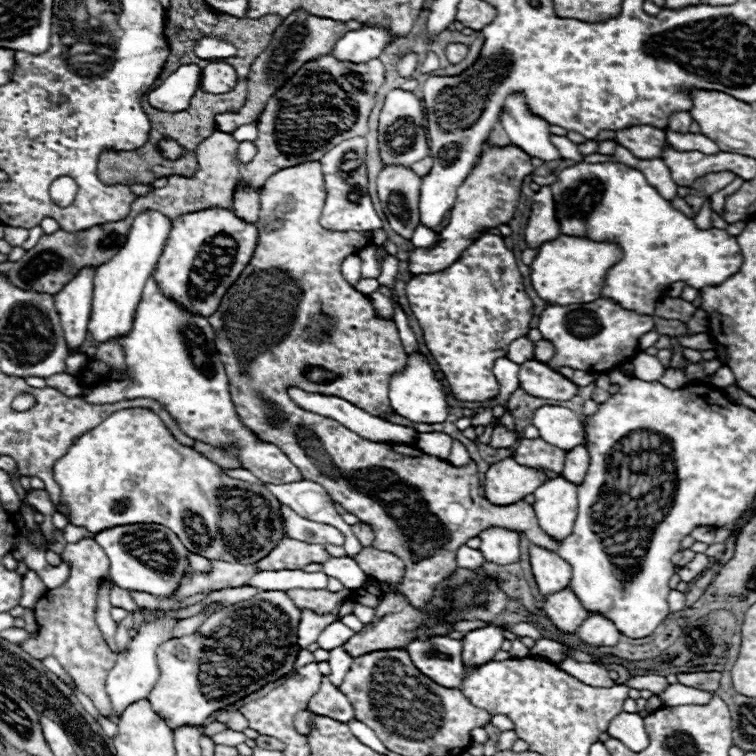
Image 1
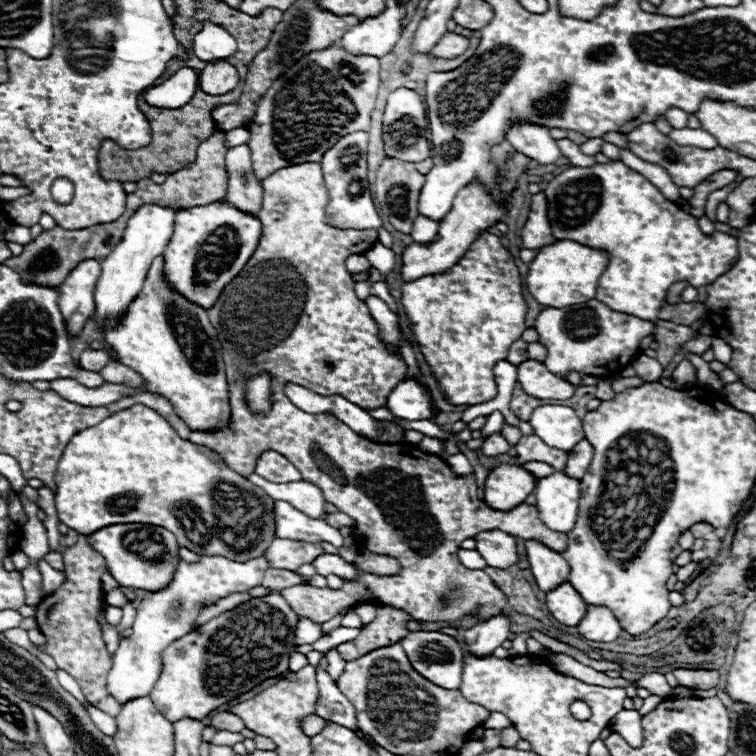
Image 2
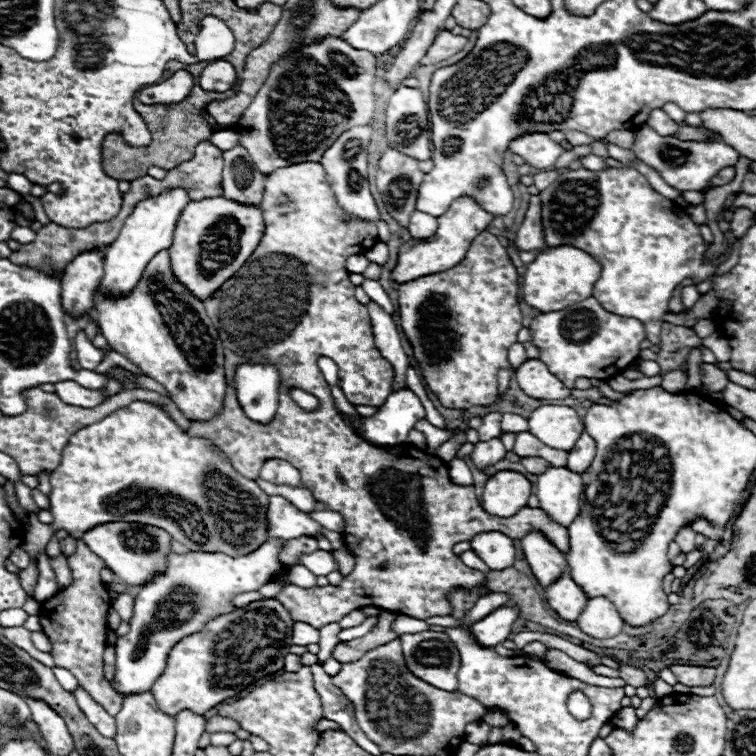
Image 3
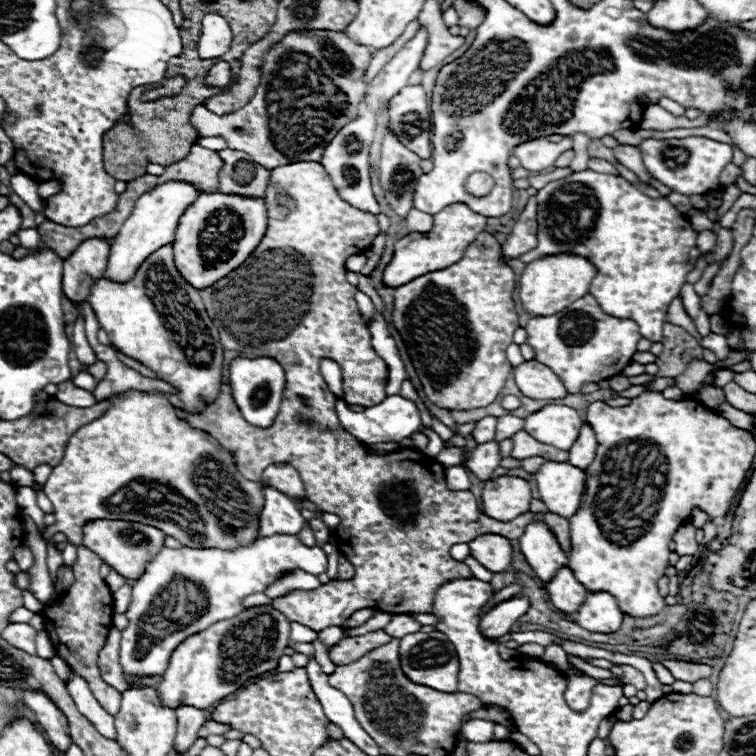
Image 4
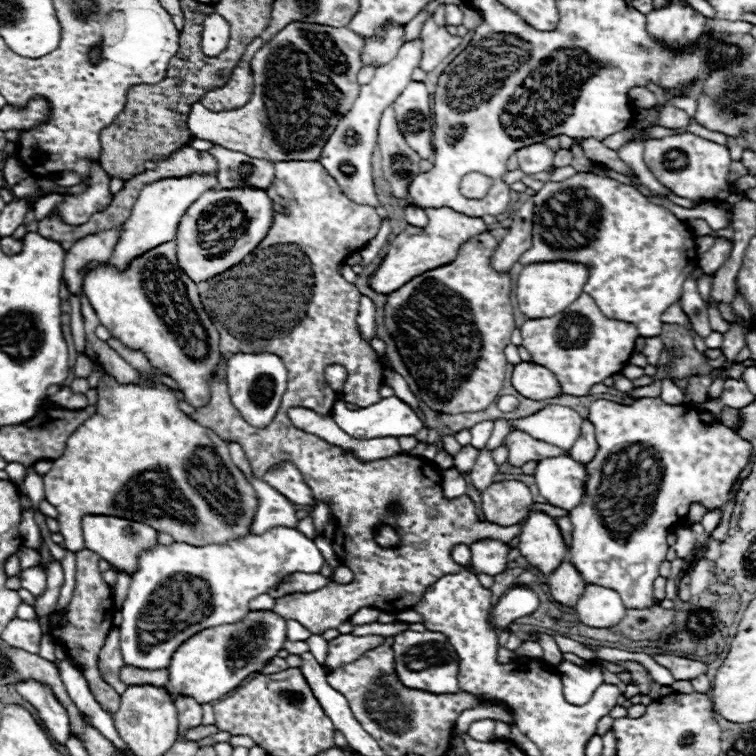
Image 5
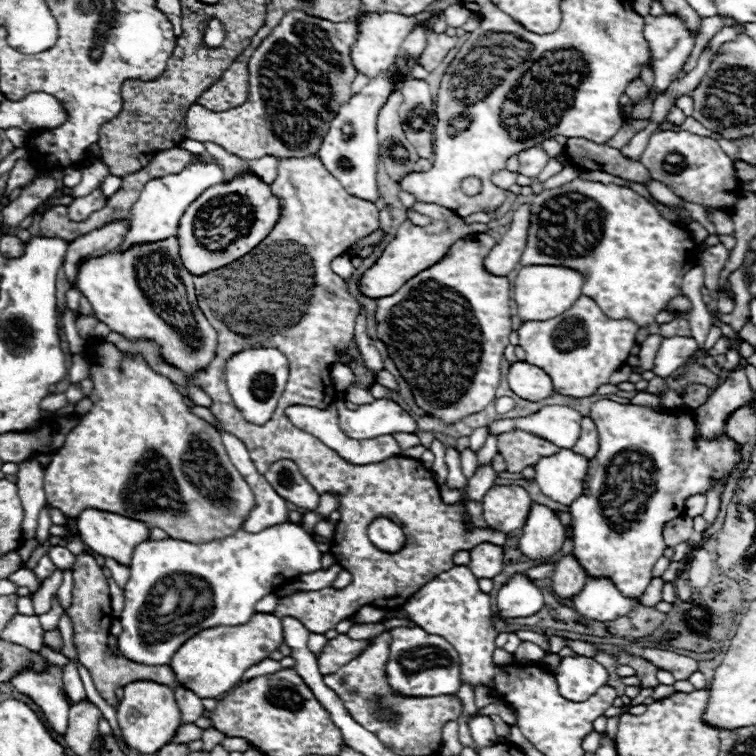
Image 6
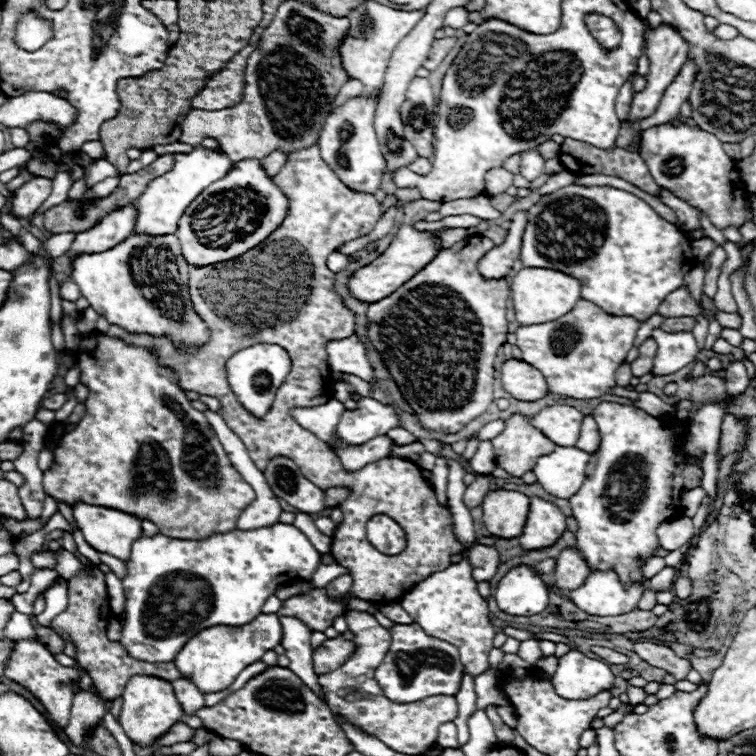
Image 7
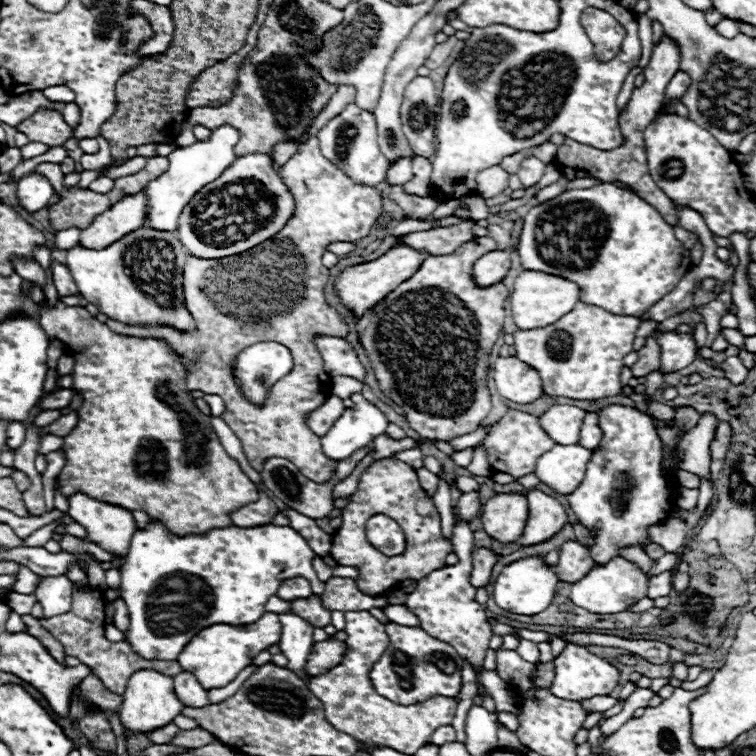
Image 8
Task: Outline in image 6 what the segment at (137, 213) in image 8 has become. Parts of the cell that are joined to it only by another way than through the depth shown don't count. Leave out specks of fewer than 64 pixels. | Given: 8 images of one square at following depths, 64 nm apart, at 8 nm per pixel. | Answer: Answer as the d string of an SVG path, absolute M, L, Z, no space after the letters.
M118 220L118 222L112 222L104 228L100 228L100 230L92 230L84 236L78 236L68 246L66 260L64 260L64 272L66 272L68 282L72 286L76 284L78 266L82 260L114 252L120 246L120 242L124 240L126 232L128 232L128 220Z

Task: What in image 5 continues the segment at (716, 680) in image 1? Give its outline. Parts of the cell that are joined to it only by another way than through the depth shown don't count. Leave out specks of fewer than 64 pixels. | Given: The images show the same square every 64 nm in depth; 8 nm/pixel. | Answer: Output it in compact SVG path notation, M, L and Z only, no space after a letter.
M654 656L654 660L658 664L662 664L664 668L668 668L672 672L672 676L676 680L694 680L696 676L700 674L706 674L708 666L702 664L702 662L696 662L696 660L690 660L690 658L680 658L680 656Z

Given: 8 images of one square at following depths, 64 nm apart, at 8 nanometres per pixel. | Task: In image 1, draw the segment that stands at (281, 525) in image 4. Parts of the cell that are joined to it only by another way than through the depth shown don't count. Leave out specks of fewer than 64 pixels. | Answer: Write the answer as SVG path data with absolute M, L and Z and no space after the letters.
M282 506L282 514L284 514L284 526L288 538L296 538L308 544L344 546L344 534L338 528L300 518L298 514L294 514L294 510L288 510L288 506Z

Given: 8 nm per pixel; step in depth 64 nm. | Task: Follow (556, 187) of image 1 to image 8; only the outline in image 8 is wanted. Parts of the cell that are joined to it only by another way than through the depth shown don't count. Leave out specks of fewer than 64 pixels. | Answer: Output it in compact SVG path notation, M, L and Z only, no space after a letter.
M598 184L592 188L564 190L552 200L534 206L524 216L522 234L518 240L518 256L524 268L542 270L568 278L580 286L580 300L604 308L620 316L642 318L664 294L674 290L688 270L692 270L690 254L676 238L674 228L660 216L660 212L644 202L634 192L622 190L614 184Z

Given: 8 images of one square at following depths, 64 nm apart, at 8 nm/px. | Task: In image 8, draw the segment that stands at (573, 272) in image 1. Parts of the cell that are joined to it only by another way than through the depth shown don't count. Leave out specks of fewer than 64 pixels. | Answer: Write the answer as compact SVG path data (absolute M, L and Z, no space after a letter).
M522 270L520 276L514 280L514 288L510 292L512 304L512 318L520 330L548 326L568 314L576 302L580 300L580 288L576 282L568 282L566 278L546 274L540 270Z

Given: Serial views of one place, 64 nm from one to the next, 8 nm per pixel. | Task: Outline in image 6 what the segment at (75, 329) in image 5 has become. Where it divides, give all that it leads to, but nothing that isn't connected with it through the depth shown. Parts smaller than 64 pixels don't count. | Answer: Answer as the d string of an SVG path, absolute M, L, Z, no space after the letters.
M72 286L72 288L66 292L68 308L74 312L74 316L76 316L76 318L78 318L78 314L80 314L80 312L78 312L78 300L80 300L80 296L82 296L82 294L80 294L80 290L78 290L76 286Z

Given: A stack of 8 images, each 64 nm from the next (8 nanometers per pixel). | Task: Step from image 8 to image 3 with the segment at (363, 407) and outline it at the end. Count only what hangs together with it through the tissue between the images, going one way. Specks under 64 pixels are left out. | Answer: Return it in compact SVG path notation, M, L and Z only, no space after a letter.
M402 388L388 396L376 416L366 418L364 432L358 434L376 446L398 446L406 442L408 432L424 416L420 398L410 388Z

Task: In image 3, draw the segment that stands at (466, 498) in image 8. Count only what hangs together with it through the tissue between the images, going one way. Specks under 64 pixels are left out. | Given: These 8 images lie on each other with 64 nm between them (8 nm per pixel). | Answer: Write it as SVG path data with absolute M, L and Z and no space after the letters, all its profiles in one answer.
M492 438L492 440L476 444L476 448L472 452L472 462L478 468L484 468L488 464L494 464L494 462L502 460L504 456L506 456L506 448L504 448L502 440L500 438Z

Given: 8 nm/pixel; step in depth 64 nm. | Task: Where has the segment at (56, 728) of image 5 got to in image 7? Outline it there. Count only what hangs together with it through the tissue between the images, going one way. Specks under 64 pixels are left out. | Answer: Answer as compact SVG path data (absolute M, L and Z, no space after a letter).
M20 640L14 642L16 650L12 654L12 662L6 670L6 678L10 678L12 682L28 688L46 708L48 718L54 722L56 728L64 728L68 724L70 718L70 706L72 706L72 688L70 688L70 680L78 680L78 670L76 668L66 668L60 666L54 656L40 644L40 642L28 642L28 640Z

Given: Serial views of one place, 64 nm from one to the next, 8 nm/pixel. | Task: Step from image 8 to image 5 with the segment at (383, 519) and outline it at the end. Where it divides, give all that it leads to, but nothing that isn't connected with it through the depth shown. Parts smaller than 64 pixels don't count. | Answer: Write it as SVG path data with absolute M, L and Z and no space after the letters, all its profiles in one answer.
M382 526L380 534L376 536L376 542L382 542L382 546L396 546L398 536L396 536L396 532L390 526Z

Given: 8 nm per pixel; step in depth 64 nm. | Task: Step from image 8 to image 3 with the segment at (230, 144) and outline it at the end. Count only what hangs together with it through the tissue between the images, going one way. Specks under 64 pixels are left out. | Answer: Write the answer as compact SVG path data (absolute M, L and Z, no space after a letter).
M178 188L178 190L172 190L168 194L146 198L146 200L142 200L134 208L130 218L124 222L124 228L122 228L120 236L106 250L106 256L104 256L104 276L102 276L102 282L98 286L102 294L126 296L126 294L130 294L138 286L140 276L142 276L144 268L148 266L148 262L160 250L170 248L172 236L174 236L174 228L176 228L176 220L178 220L180 212L184 210L184 206L188 202L190 200L188 200L186 192Z

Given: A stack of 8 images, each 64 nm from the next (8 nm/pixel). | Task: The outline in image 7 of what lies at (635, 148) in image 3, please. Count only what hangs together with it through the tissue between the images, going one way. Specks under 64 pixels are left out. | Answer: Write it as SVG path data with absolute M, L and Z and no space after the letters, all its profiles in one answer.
M662 124L644 130L642 138L644 142L640 156L644 158L658 186L668 188L680 200L708 214L712 224L720 230L726 226L740 226L748 218L752 218L752 214L744 210L746 190L740 182L734 160L722 150L722 142L714 134L694 130L684 124Z

